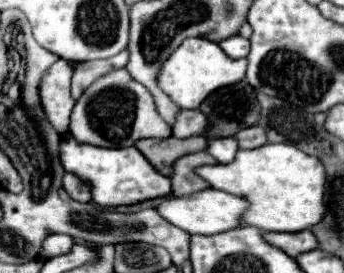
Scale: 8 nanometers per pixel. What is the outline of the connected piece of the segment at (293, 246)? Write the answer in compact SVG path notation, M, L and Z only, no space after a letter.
M297 231L297 233L263 233L263 239L269 245L283 249L289 257L297 257L299 253L317 249L317 239L311 231Z

